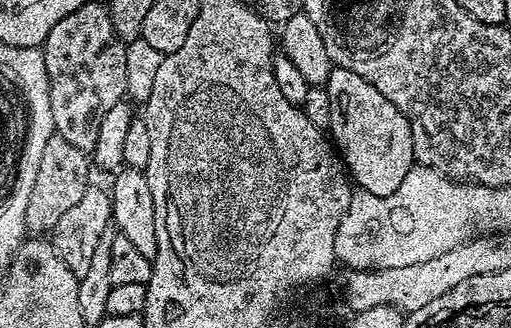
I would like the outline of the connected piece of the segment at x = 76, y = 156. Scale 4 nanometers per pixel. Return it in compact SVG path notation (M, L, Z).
M52 134L41 152L41 165L37 167L37 180L33 180L33 192L29 192L29 204L25 204L25 224L35 236L43 236L54 230L57 220L70 212L81 196L92 185L93 166L88 151L69 144L59 134Z

